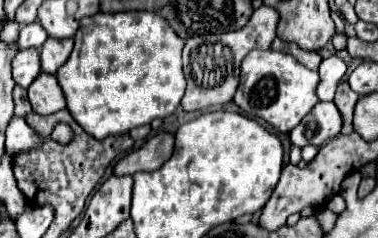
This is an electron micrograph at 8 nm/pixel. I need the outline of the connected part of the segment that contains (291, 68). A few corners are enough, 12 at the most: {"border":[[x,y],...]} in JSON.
{"border":[[251,50],[233,102],[291,132],[319,102],[319,74]]}

